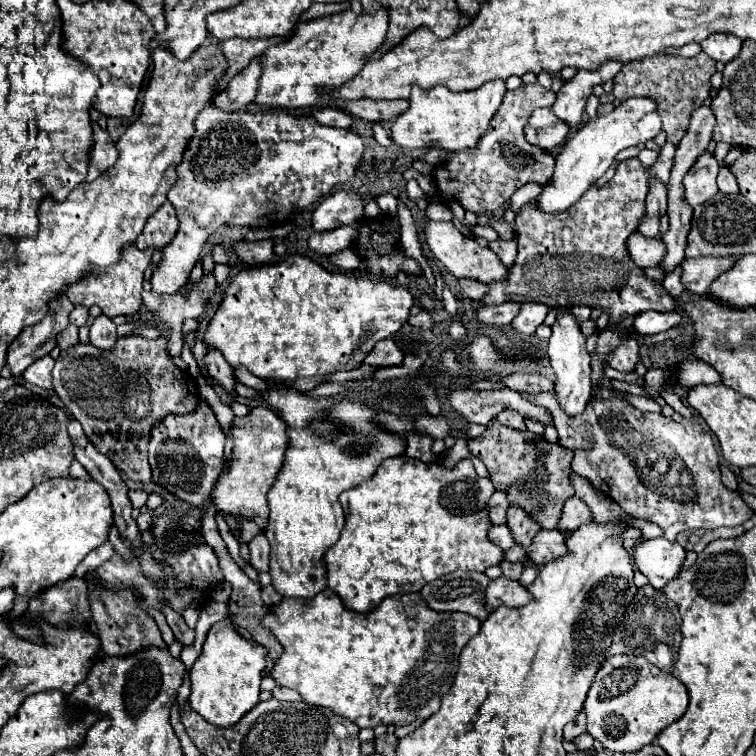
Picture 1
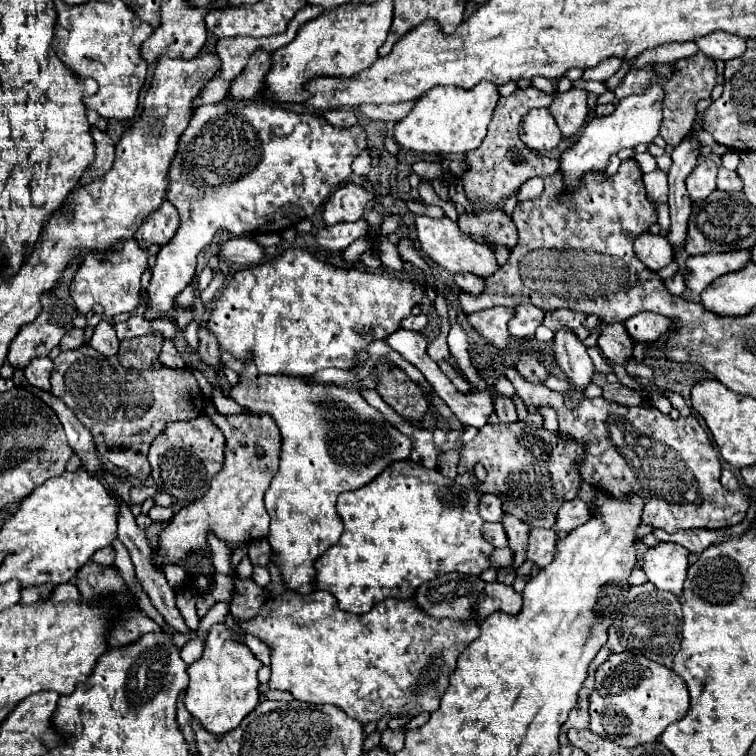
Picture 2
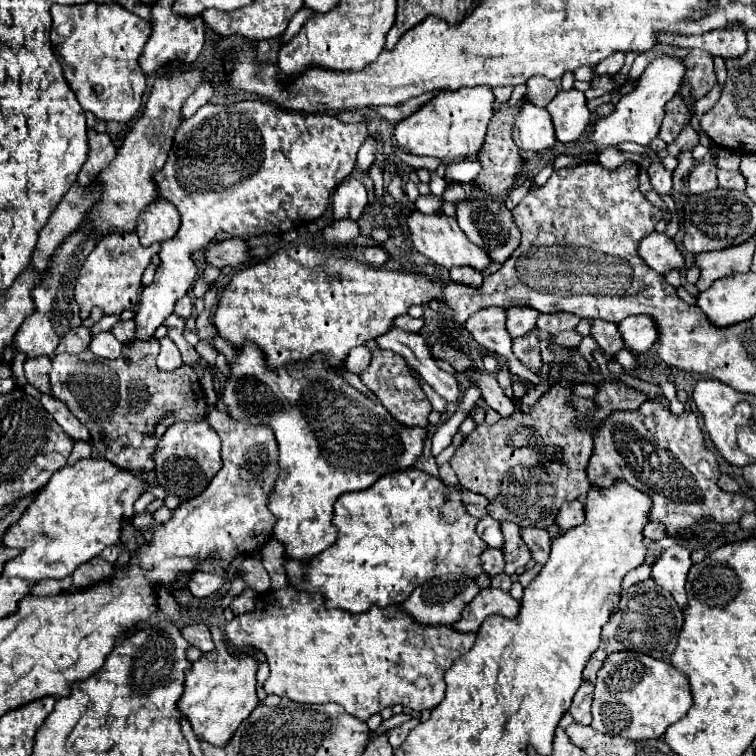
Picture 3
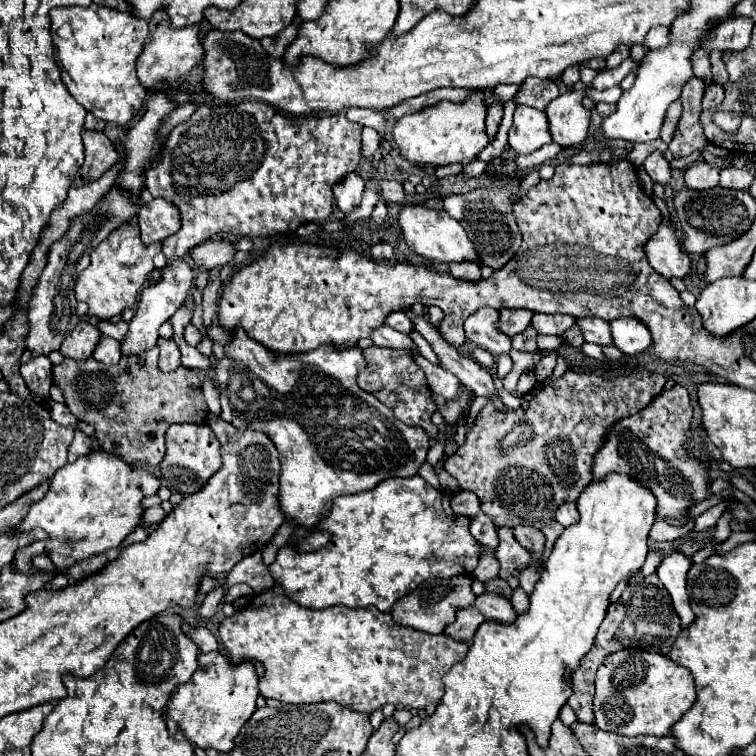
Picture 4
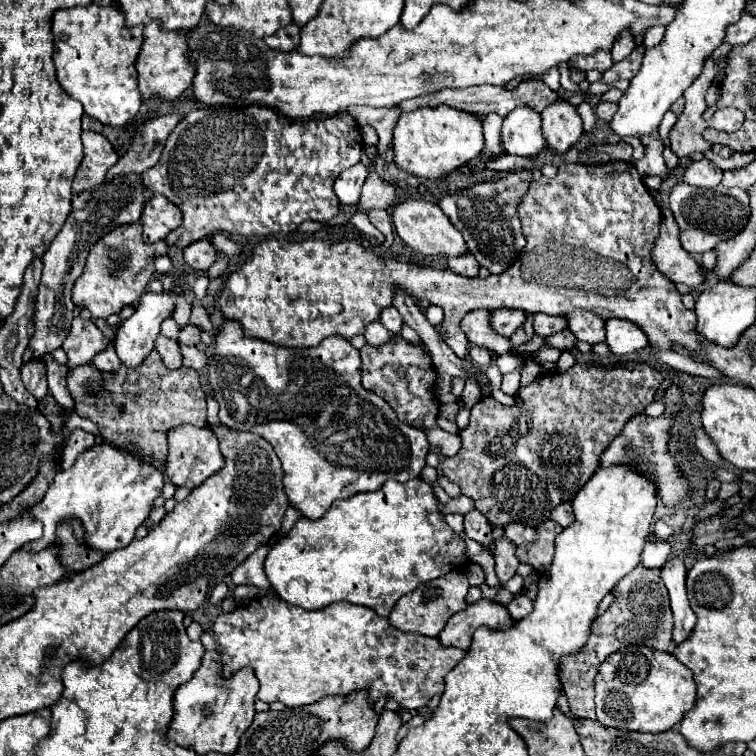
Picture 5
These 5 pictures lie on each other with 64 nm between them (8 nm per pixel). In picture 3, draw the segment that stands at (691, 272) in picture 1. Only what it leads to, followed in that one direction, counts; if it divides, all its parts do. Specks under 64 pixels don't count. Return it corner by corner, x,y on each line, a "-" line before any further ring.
748,240
748,244
742,244
740,248
698,254
694,258
694,264
700,268
700,278
696,282
698,292
706,290
718,278
748,272
752,264
752,254
754,254
754,240

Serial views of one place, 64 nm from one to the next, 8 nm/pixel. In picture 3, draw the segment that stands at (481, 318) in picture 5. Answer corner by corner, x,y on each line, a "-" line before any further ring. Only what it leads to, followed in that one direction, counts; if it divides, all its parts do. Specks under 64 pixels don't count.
484,308
472,314
466,320
466,330
476,338
476,342
482,348
488,348
490,352
506,358
511,373
526,378
536,385
546,381
546,377
538,377
512,354
512,338
506,332
506,310
504,308

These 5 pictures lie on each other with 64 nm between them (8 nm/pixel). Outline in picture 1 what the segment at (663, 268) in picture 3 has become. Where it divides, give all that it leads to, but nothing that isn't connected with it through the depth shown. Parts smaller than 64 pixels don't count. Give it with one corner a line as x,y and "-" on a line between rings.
634,232
628,240
626,240
626,250
632,258
632,262
640,268
652,268
658,266
660,260
664,258
664,242
656,240
656,238
644,238
638,232

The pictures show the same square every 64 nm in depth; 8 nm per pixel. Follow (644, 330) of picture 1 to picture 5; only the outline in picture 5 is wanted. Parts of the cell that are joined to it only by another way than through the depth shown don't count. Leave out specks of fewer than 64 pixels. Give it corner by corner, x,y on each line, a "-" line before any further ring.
612,318
606,322
606,344
610,346
612,354
624,356
646,348
648,336
640,332
636,324
622,318

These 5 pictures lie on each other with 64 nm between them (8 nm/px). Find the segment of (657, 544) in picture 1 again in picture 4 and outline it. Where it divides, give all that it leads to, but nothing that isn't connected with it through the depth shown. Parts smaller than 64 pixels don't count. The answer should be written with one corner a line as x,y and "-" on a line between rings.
674,550
674,552
666,554
664,560
660,562
660,566
656,568
656,576
660,578
664,588
670,592
674,610
678,612
678,616
682,620
682,628
694,620
694,612
690,610
688,594
686,594
686,574
688,574
690,566
692,566
690,558
686,554
682,554
680,550

